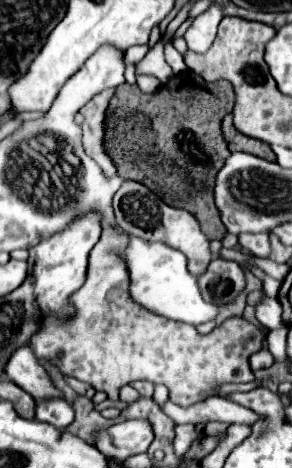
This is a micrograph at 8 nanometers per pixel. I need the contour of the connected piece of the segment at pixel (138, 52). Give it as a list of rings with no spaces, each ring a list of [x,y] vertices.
[[[132,46],[124,52],[124,60],[126,64],[136,64],[146,56],[146,52],[148,52],[148,46]]]

